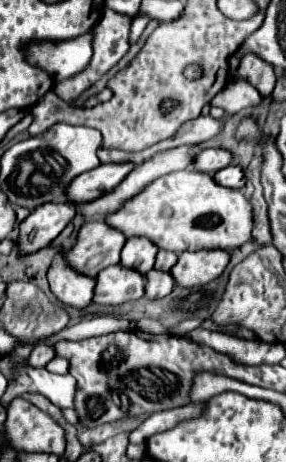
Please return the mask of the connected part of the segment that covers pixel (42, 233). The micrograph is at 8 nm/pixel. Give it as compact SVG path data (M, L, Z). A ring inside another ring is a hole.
M49 202L37 206L19 224L19 236L17 236L19 252L31 254L45 248L75 218L75 212L77 212L75 202Z

